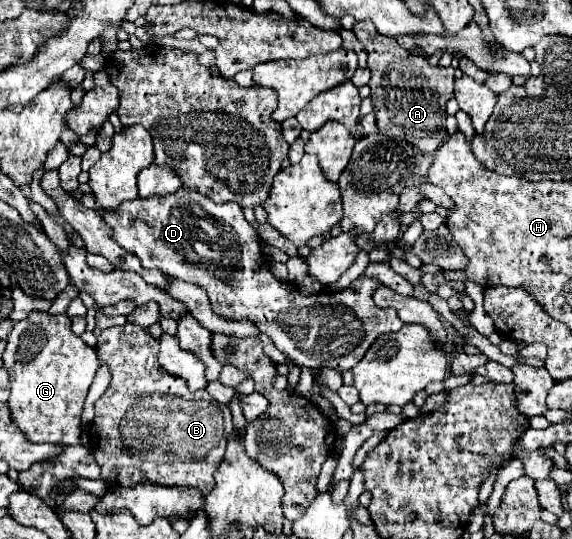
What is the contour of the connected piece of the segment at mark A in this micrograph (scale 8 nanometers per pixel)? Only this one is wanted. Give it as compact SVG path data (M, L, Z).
M357 21L353 27L359 43L367 49L367 67L371 71L369 87L377 129L391 137L403 137L415 151L433 153L445 143L445 103L453 97L455 69L433 67L421 55L411 55L395 39L377 33L373 21Z

